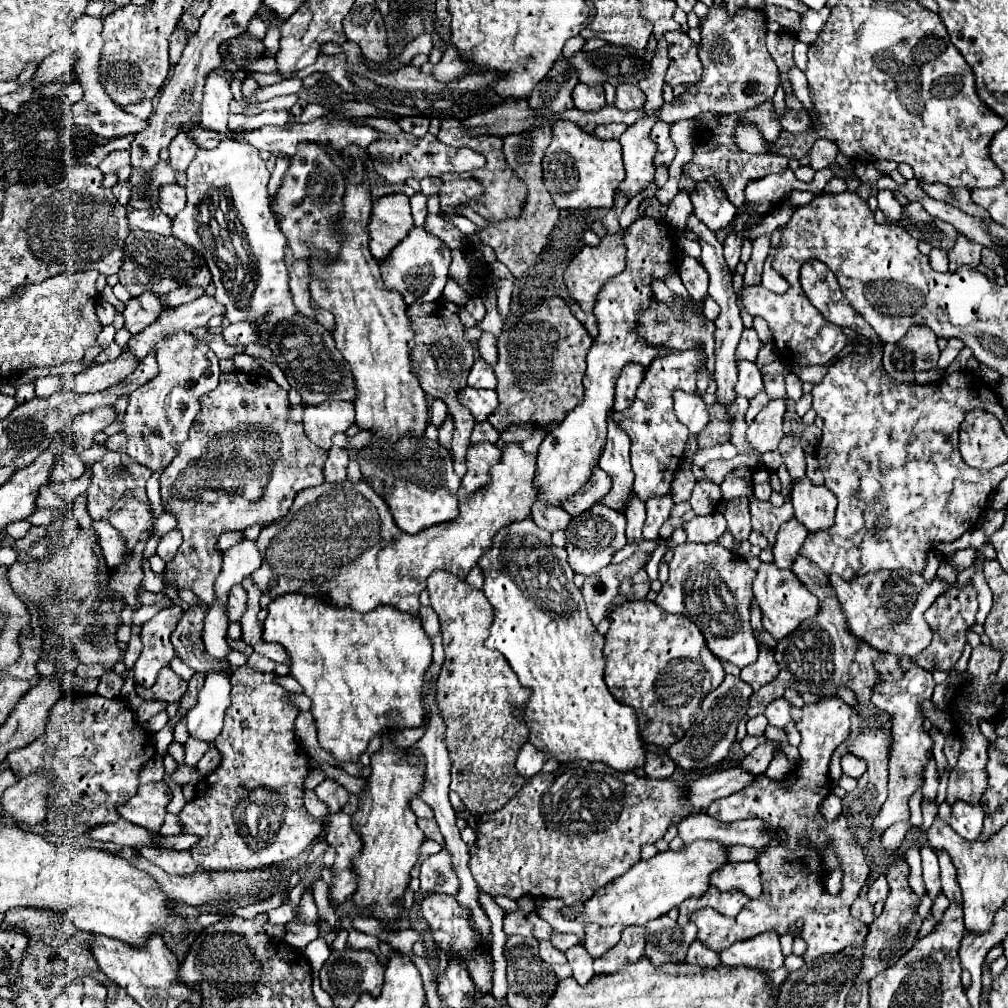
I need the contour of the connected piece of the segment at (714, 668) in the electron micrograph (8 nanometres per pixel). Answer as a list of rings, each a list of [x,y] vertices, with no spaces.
[[[626,600],[614,606],[604,656],[604,680],[610,694],[634,708],[642,740],[662,748],[670,748],[686,734],[704,696],[724,680],[722,662],[706,648],[698,626],[684,616],[662,612],[650,600]]]

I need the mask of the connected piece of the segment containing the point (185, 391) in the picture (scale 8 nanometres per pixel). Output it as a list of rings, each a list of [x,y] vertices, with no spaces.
[[[176,332],[158,344],[160,374],[130,394],[124,430],[106,440],[110,452],[124,452],[148,470],[164,470],[178,454],[198,414],[198,398],[218,386],[218,358],[210,346],[190,332]]]

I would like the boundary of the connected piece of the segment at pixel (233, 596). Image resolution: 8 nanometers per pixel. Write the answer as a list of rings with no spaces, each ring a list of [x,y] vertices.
[[[236,584],[228,592],[228,604],[226,604],[226,608],[228,608],[228,620],[230,622],[236,622],[236,620],[242,618],[242,614],[246,612],[246,598],[248,598],[248,594],[246,594],[246,590],[240,584]]]

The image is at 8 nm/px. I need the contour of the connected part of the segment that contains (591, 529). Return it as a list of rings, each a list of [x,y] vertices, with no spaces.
[[[594,504],[590,510],[574,516],[566,528],[566,552],[568,564],[576,574],[592,576],[612,562],[612,556],[626,546],[626,518],[602,504]]]

